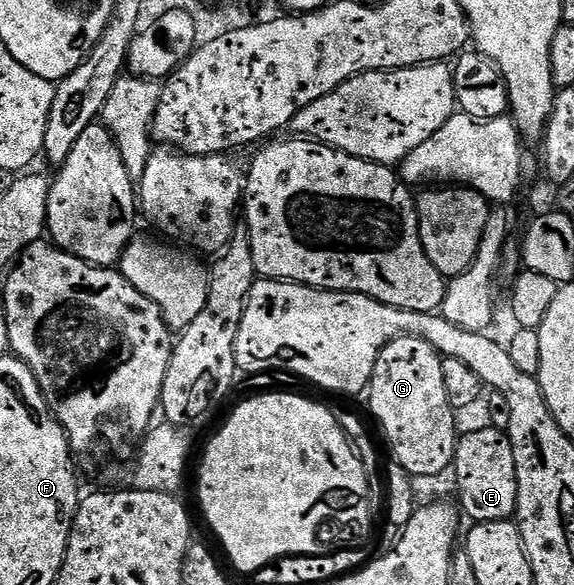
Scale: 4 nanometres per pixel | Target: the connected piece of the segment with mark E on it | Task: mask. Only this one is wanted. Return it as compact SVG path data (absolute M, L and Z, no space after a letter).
M488 424L482 426L482 430L473 430L470 434L462 433L457 440L451 474L457 477L457 498L461 501L459 510L473 524L508 522L516 515L519 500L515 452L506 431L494 430Z

